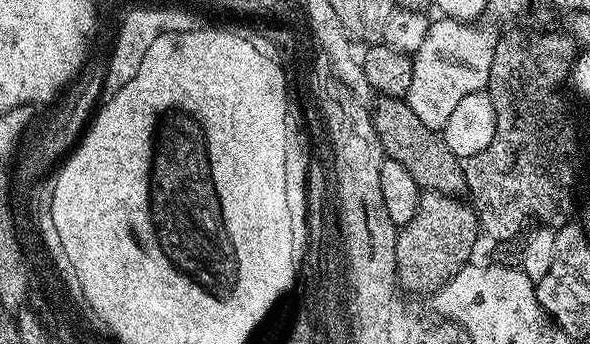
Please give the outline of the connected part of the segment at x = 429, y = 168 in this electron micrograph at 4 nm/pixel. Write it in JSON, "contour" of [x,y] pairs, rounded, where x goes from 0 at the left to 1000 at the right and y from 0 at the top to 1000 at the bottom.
{"contour":[[[642,282],[627,308],[625,326],[639,381],[639,404],[649,430],[651,459],[680,474],[680,485],[686,485],[686,497],[693,497],[693,509],[707,520],[712,552],[741,555],[763,573],[790,564],[786,471],[768,439],[761,439],[761,427],[739,378],[714,358],[714,343],[700,326],[700,311],[690,305],[685,285]]]}

